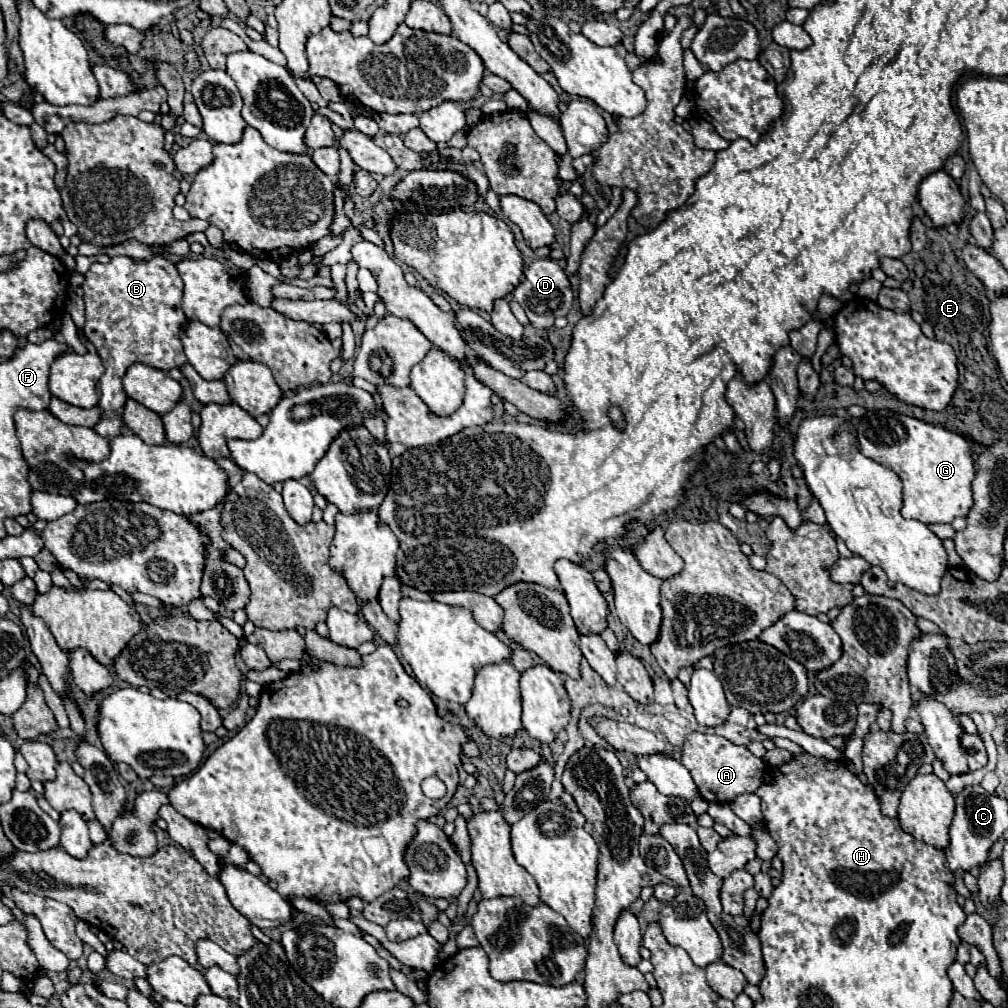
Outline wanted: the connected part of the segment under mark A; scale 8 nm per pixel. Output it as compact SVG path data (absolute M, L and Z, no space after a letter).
M690 732L680 748L680 762L690 770L700 796L708 802L732 802L740 794L752 794L766 772L764 760L756 758L746 746L736 746L716 734Z

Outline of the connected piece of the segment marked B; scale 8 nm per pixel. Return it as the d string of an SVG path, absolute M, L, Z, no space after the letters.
M114 256L110 262L94 262L84 274L84 302L86 302L86 324L84 334L94 344L102 358L104 374L100 378L102 398L98 406L106 412L102 424L94 430L100 436L114 438L122 432L118 412L126 398L122 390L122 376L134 362L144 362L154 368L172 370L186 362L182 342L178 340L186 316L182 312L182 278L176 266L164 258L154 256L150 260L132 260L128 256Z

